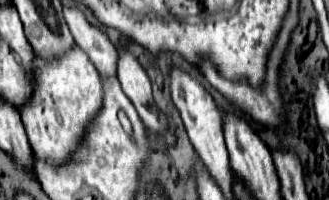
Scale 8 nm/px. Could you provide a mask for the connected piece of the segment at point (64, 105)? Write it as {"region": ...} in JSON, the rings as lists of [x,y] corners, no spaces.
{"region":[[[75,43],[57,57],[45,59],[37,51],[33,53],[31,95],[19,107],[29,143],[37,157],[49,163],[61,163],[81,141],[83,129],[89,119],[99,111],[103,99],[101,81],[95,65],[87,53]]]}

